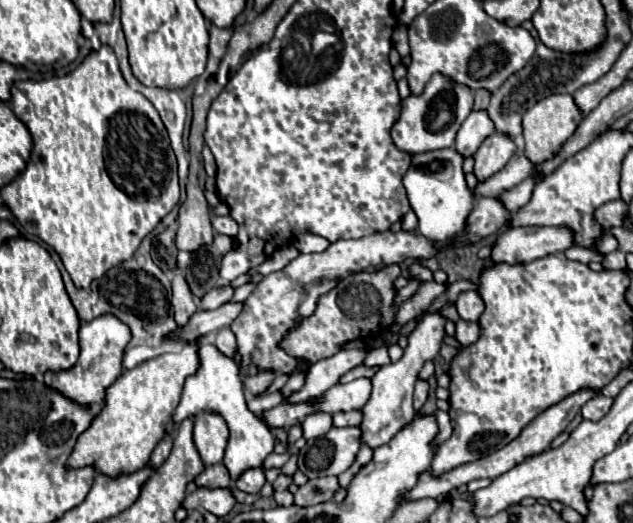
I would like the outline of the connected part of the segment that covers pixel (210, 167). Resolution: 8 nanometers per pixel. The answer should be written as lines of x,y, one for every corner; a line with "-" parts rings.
205,145
203,148
202,157
204,161
204,169
206,171
207,176
215,177
217,171
215,159
207,145

